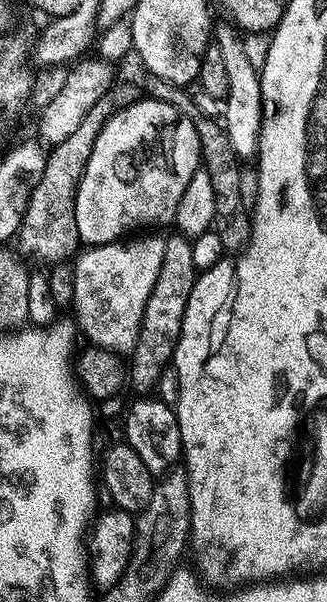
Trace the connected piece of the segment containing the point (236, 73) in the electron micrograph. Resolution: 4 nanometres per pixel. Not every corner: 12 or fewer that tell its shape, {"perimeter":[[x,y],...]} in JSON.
{"perimeter":[[233,25],[216,28],[225,133],[238,160],[261,149],[261,77]]}

